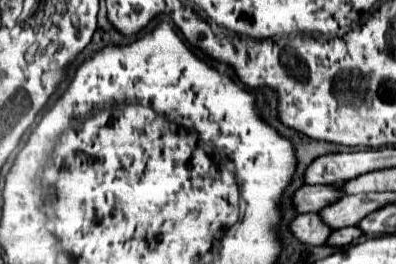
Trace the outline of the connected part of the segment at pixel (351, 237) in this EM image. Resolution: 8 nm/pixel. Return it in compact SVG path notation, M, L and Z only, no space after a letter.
M346 227L346 229L336 229L330 233L326 245L330 247L344 247L344 245L350 245L352 241L360 239L362 231L358 231L358 227Z

